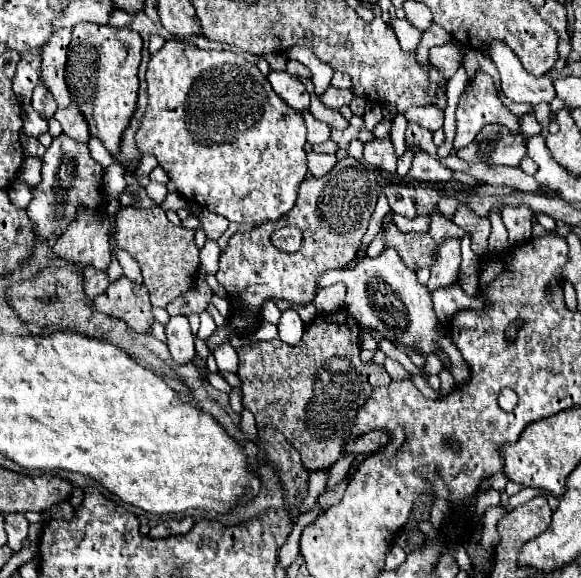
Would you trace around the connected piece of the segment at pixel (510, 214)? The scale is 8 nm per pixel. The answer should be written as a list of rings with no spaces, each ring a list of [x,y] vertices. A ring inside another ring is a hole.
[[[526,205],[520,207],[504,207],[502,211],[502,221],[508,229],[508,241],[510,245],[520,245],[526,243],[532,237],[532,211]]]

